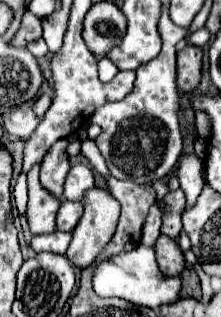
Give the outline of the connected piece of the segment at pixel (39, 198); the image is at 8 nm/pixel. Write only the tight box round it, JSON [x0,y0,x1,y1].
[28,164,60,235]

